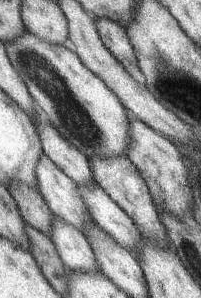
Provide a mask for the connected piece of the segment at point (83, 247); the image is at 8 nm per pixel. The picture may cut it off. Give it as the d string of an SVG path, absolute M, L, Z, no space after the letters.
M54 216L49 238L68 272L98 272L87 237L76 226Z

